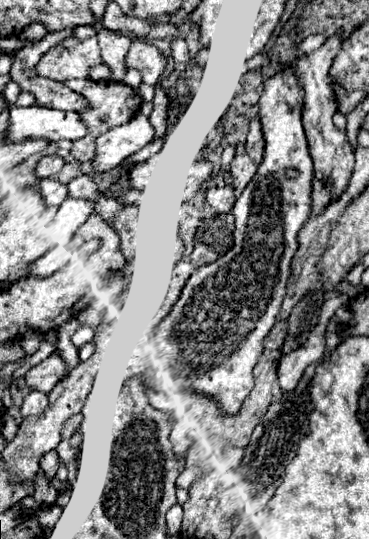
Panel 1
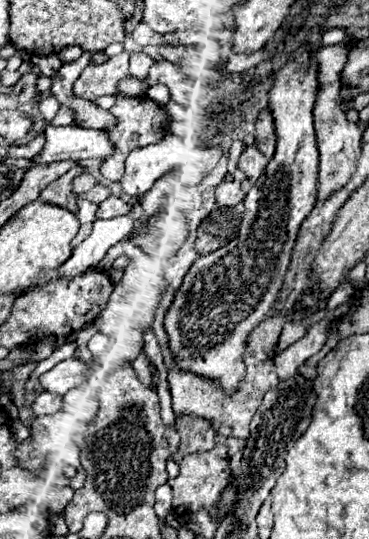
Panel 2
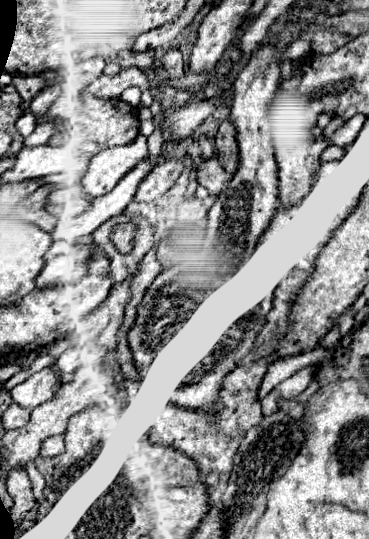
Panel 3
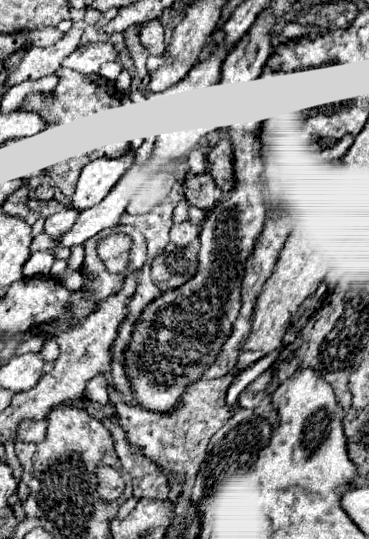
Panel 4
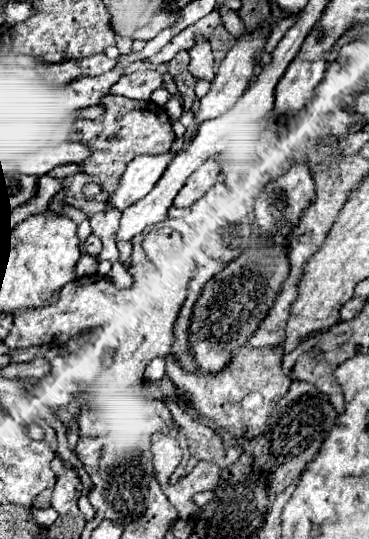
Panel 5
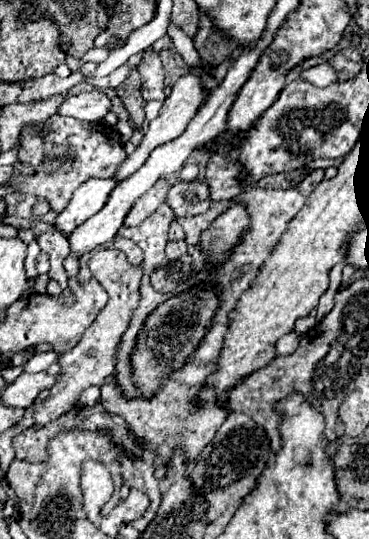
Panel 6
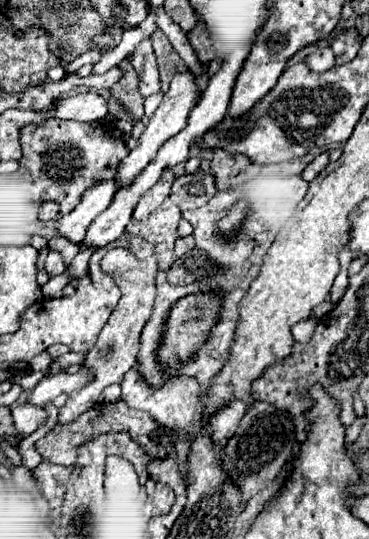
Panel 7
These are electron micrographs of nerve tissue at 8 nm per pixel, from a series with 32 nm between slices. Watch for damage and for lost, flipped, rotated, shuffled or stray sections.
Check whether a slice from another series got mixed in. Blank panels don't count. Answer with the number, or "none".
none

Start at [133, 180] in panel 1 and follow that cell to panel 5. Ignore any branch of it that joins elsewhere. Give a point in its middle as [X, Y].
[206, 176]

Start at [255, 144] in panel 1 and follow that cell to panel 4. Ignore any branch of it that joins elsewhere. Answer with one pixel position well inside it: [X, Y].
[222, 157]

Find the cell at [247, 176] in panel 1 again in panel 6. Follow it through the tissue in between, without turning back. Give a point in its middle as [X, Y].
[188, 199]

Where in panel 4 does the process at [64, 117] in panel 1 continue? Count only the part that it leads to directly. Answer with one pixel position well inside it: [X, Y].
[4, 127]

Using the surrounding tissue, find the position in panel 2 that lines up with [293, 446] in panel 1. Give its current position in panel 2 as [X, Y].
[290, 438]

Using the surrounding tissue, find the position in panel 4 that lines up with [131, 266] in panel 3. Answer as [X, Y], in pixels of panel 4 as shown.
[121, 281]

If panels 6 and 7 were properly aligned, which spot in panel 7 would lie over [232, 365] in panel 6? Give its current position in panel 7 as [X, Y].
[249, 354]

